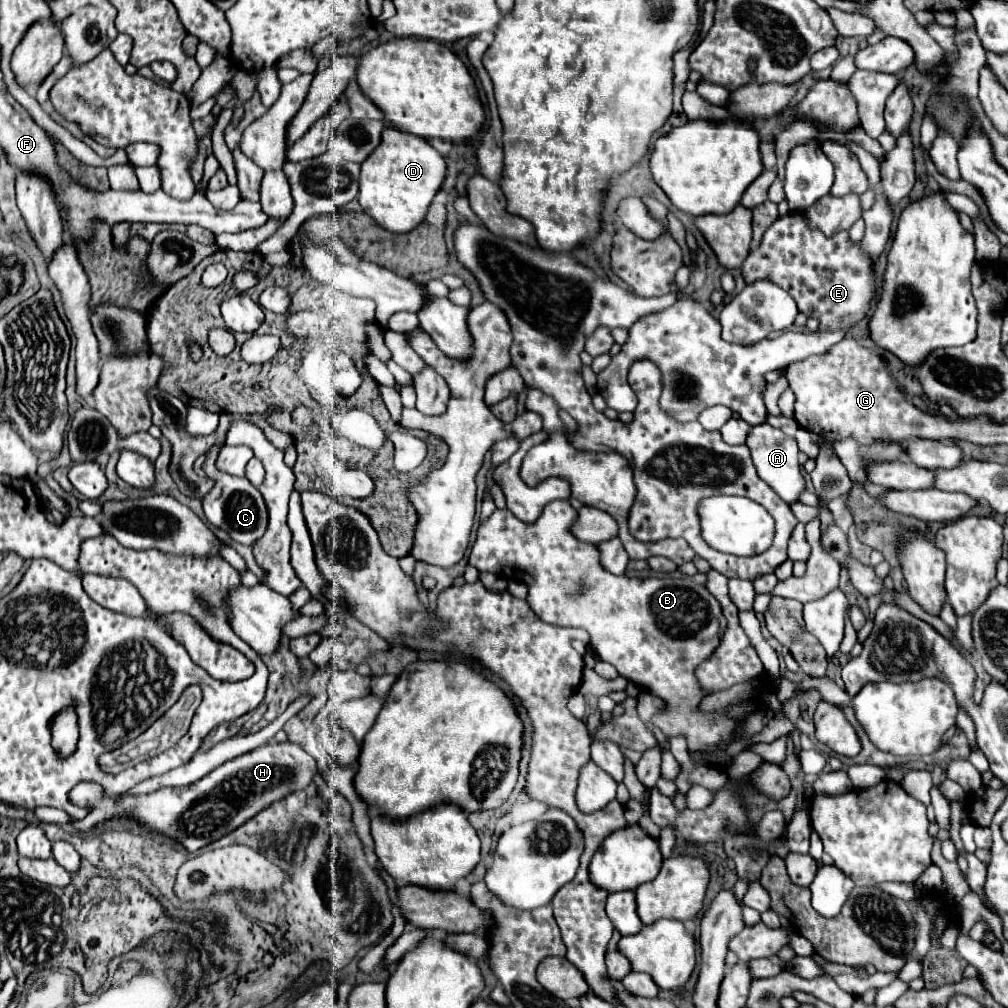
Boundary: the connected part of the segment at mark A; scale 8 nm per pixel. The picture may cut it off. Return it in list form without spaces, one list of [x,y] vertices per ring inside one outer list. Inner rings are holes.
[[[758,424],[752,426],[746,438],[746,446],[750,448],[754,466],[758,470],[758,476],[784,500],[784,502],[798,502],[800,492],[804,490],[804,476],[800,472],[798,464],[798,446],[796,440],[788,434],[784,434],[778,428],[772,428],[770,424]]]

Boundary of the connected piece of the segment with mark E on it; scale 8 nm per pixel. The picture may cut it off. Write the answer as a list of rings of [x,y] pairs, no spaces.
[[[802,214],[778,218],[768,228],[760,248],[744,260],[742,276],[746,282],[752,282],[752,278],[772,278],[772,282],[796,298],[802,314],[818,318],[820,328],[826,330],[852,328],[866,316],[874,300],[874,268],[860,250],[860,244],[852,244],[848,234],[834,234],[832,238],[812,234],[804,226]]]

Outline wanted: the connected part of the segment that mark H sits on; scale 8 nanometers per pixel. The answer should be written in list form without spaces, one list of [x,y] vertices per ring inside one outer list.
[[[290,742],[266,744],[222,764],[220,768],[212,770],[208,776],[190,786],[164,788],[148,796],[128,796],[122,800],[118,800],[118,796],[104,798],[100,786],[80,784],[76,786],[76,790],[72,790],[70,798],[80,806],[90,806],[92,812],[84,820],[74,822],[72,826],[80,832],[86,832],[104,818],[126,816],[140,820],[154,832],[178,840],[188,852],[194,852],[208,846],[212,840],[230,834],[232,830],[236,830],[236,826],[250,820],[254,814],[258,814],[272,802],[288,796],[290,792],[306,788],[314,774],[316,762],[302,750],[302,746]]]

